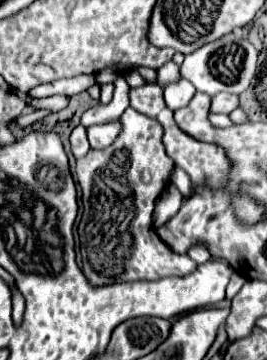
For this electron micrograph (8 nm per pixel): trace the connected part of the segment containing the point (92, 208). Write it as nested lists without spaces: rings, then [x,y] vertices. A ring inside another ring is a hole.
[[[133,107],[125,109],[125,113],[121,115],[121,123],[123,129],[119,137],[107,149],[89,151],[85,157],[77,159],[77,181],[83,189],[83,215],[77,227],[81,243],[81,269],[93,287],[139,279],[157,281],[173,275],[189,275],[197,269],[197,263],[191,261],[187,255],[173,253],[155,233],[151,219],[155,199],[169,183],[169,173],[173,169],[173,161],[167,157],[161,143],[163,127],[157,121],[141,115]]]

